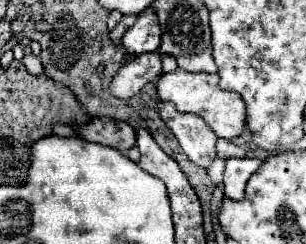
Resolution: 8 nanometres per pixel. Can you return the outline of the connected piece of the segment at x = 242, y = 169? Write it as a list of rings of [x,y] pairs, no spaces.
[[[229,158],[223,172],[223,188],[229,200],[243,200],[245,184],[261,166],[259,158]]]

